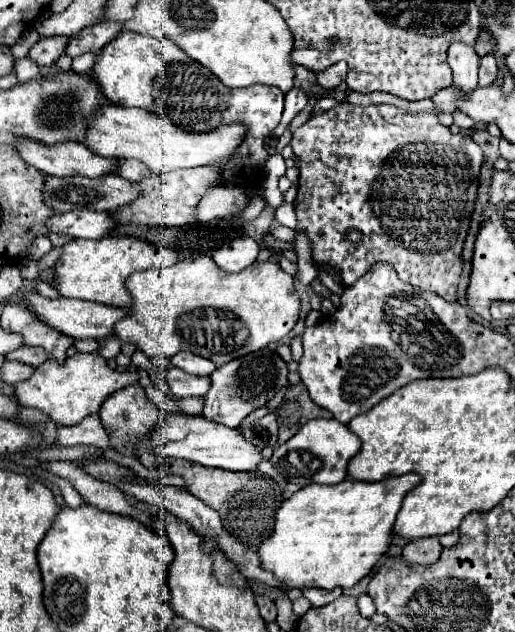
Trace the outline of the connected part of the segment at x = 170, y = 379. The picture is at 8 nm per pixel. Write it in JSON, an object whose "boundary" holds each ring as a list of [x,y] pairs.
{"boundary":[[[170,364],[164,368],[157,367],[157,369],[165,376],[175,398],[205,396],[209,390],[209,378],[197,378],[197,376],[185,374],[183,370],[177,370]]]}

